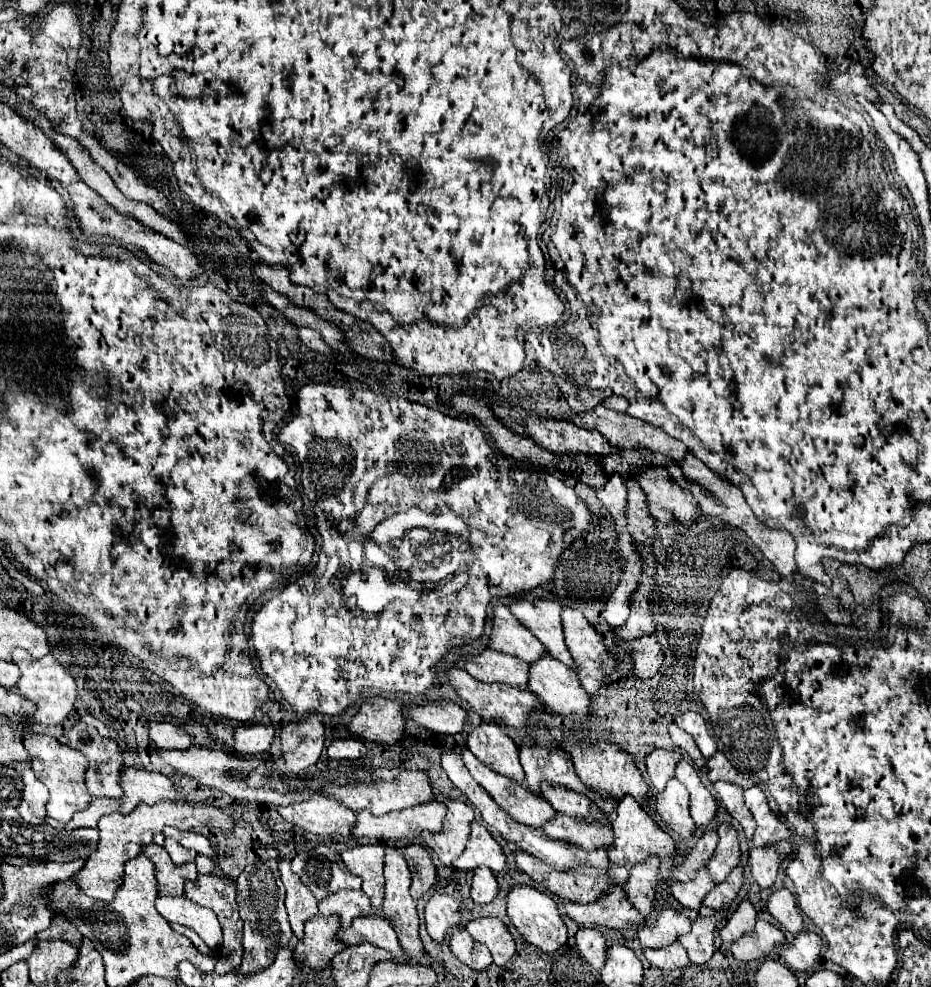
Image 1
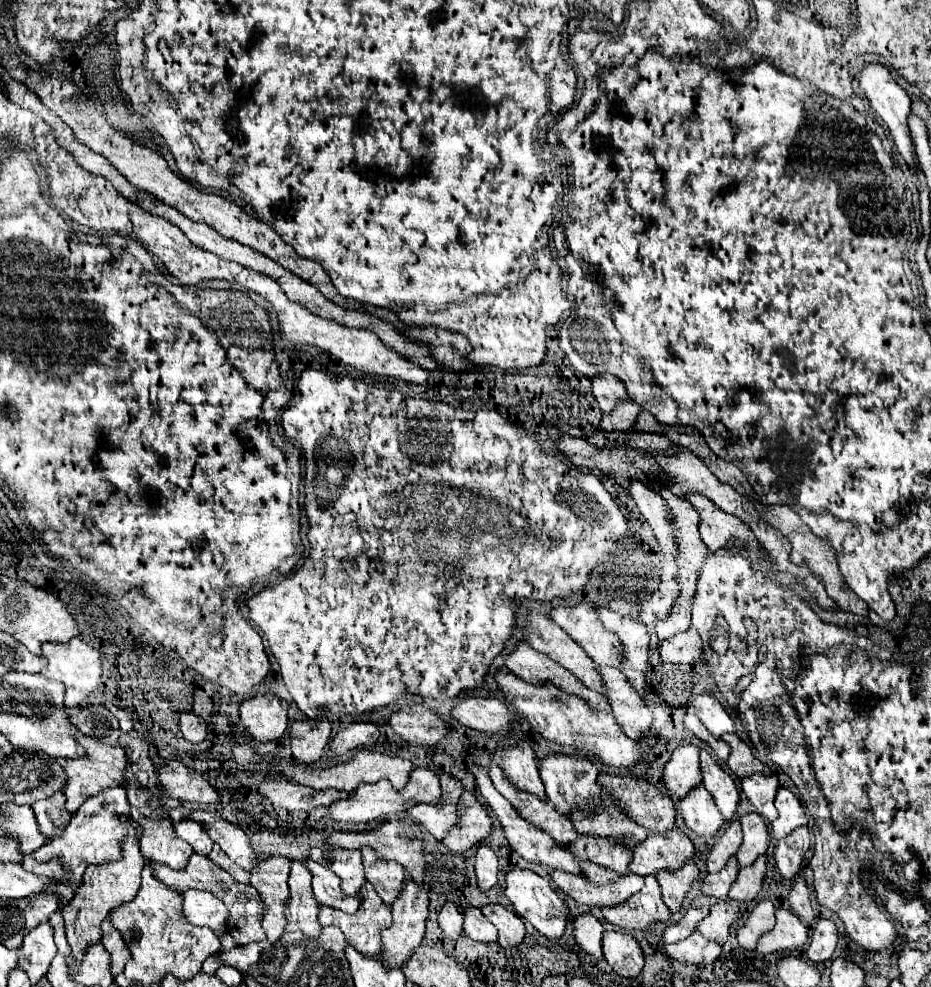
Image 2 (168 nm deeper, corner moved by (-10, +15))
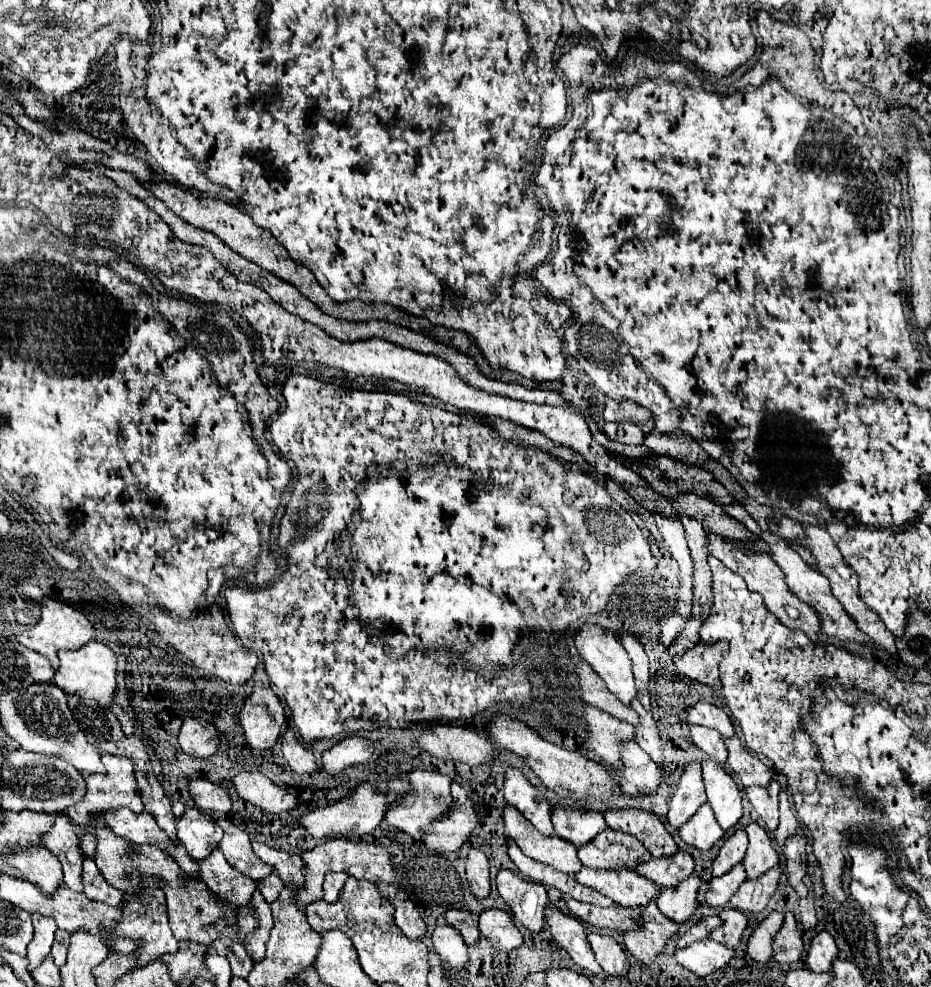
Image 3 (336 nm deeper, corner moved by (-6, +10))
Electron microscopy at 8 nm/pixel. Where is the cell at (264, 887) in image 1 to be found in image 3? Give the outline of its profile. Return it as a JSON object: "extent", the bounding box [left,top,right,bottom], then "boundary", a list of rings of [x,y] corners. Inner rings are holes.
{"extent":[257,873,285,903],"boundary":[[[271,873],[269,877],[257,881],[257,889],[263,893],[267,903],[273,903],[279,897],[279,893],[285,889],[285,883],[275,873]]]}

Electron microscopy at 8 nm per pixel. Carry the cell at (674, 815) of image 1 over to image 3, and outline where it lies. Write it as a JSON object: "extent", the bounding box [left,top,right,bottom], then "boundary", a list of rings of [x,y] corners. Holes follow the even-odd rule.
{"extent":[679,803,725,851],"boundary":[[[703,803],[699,807],[699,811],[683,825],[679,827],[679,835],[681,839],[691,845],[691,847],[697,847],[701,851],[707,851],[711,849],[725,833],[723,829],[717,825],[717,819],[715,819],[715,813],[711,809],[709,803]]]}

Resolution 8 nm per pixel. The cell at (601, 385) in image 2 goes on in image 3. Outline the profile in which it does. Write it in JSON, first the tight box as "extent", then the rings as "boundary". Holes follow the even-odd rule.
{"extent":[603,397,655,433],"boundary":[[[607,397],[603,419],[605,421],[631,421],[631,423],[639,425],[643,433],[651,433],[653,427],[655,427],[653,425],[653,417],[645,407],[641,407],[641,405],[633,403],[633,401],[617,403],[611,397]]]}

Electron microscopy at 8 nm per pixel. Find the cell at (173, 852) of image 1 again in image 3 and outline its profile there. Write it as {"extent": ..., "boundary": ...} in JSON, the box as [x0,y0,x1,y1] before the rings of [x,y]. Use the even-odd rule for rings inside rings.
{"extent":[177,807,223,861],"boundary":[[[189,807],[177,821],[177,837],[187,853],[199,861],[209,857],[209,853],[217,849],[223,833],[209,815],[203,815],[199,809]]]}

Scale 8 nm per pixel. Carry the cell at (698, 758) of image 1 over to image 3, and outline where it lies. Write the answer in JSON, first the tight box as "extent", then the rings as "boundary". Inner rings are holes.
{"extent":[689,727,727,765],"boundary":[[[689,727],[689,729],[691,729],[693,743],[701,751],[705,751],[713,761],[723,765],[725,759],[727,759],[727,749],[725,749],[723,737],[717,731],[711,731],[711,729],[705,729],[705,727]]]}

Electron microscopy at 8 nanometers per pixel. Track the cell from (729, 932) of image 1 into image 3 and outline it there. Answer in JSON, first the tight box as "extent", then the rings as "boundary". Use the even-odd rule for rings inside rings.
{"extent":[747,911,783,963],"boundary":[[[777,911],[769,913],[751,933],[751,937],[747,941],[747,955],[755,961],[767,963],[771,957],[773,937],[781,929],[781,925],[783,925],[783,913],[777,913]]]}

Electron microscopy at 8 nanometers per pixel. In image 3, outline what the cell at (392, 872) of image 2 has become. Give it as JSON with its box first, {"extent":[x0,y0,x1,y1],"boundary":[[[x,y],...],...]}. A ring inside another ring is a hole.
{"extent":[377,881,425,939],"boundary":[[[377,881],[379,893],[389,899],[395,907],[395,923],[399,923],[399,929],[409,939],[421,939],[425,935],[425,921],[419,917],[413,901],[409,901],[407,893],[395,885],[387,885],[383,881]]]}

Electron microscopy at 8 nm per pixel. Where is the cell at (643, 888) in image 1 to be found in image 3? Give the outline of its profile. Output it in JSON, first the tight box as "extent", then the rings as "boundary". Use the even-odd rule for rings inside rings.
{"extent":[657,873,701,923],"boundary":[[[693,873],[685,881],[681,881],[677,887],[663,887],[661,895],[657,897],[659,911],[665,917],[673,919],[675,923],[687,921],[697,907],[695,897],[697,897],[699,885],[701,885],[701,879]]]}

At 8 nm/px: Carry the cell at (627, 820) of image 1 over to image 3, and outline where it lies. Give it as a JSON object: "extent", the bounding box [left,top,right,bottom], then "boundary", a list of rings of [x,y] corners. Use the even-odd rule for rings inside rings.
{"extent":[635,851,693,887],"boundary":[[[677,851],[671,857],[651,857],[635,867],[635,873],[653,881],[659,887],[675,887],[693,873],[693,857],[687,851]]]}

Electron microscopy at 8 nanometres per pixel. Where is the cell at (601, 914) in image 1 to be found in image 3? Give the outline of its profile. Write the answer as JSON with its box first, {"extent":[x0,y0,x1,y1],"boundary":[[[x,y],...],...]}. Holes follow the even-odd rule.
{"extent":[623,901,679,963],"boundary":[[[649,901],[649,905],[641,909],[641,921],[637,923],[637,929],[623,933],[623,943],[633,957],[643,963],[653,963],[655,955],[665,949],[667,939],[675,935],[677,929],[679,925],[669,921],[669,917],[657,909],[655,901]]]}

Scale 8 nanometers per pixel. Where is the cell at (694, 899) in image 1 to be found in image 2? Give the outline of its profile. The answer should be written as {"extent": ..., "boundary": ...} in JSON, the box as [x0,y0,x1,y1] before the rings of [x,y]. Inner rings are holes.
{"extent":[701,856,741,898],"boundary":[[[733,856],[733,860],[729,860],[723,870],[705,876],[705,880],[701,882],[701,890],[715,898],[727,898],[727,892],[729,892],[731,884],[737,880],[739,870],[741,870],[741,866],[739,866],[737,858]]]}

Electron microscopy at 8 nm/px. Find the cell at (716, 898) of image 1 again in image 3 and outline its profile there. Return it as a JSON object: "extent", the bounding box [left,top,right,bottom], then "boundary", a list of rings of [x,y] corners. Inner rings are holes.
{"extent":[731,867,781,913],"boundary":[[[773,867],[767,873],[763,873],[757,879],[747,879],[743,885],[737,889],[737,893],[731,897],[731,907],[747,911],[747,913],[759,913],[767,907],[771,895],[777,889],[781,869]]]}

